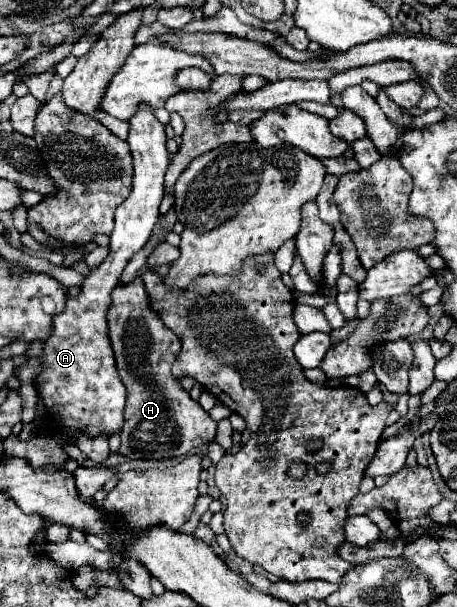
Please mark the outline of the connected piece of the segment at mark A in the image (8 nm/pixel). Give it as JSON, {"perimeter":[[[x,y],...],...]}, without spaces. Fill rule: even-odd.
{"perimeter":[[[138,107],[138,111],[128,119],[130,123],[130,133],[128,133],[128,145],[132,151],[132,159],[134,159],[134,183],[132,183],[132,193],[128,195],[128,199],[116,209],[116,227],[110,235],[110,253],[108,257],[96,267],[92,269],[84,283],[82,283],[82,291],[78,297],[68,299],[66,309],[58,315],[54,315],[52,319],[52,333],[46,339],[46,347],[44,347],[44,371],[40,373],[40,377],[36,379],[42,385],[42,399],[44,405],[50,407],[58,407],[58,413],[62,417],[62,425],[68,429],[56,429],[54,425],[50,425],[50,433],[52,431],[62,431],[62,433],[76,433],[82,429],[90,429],[92,435],[100,435],[100,433],[114,433],[122,429],[124,423],[124,403],[126,403],[126,387],[118,377],[116,371],[116,363],[114,363],[114,353],[110,347],[110,339],[108,339],[108,323],[106,323],[106,313],[110,307],[110,295],[112,289],[118,285],[118,279],[126,267],[126,263],[130,261],[130,257],[140,251],[148,239],[150,233],[160,217],[160,201],[164,195],[164,173],[166,167],[170,163],[170,153],[166,149],[166,133],[164,133],[164,125],[156,119],[154,115],[154,107]]]}

